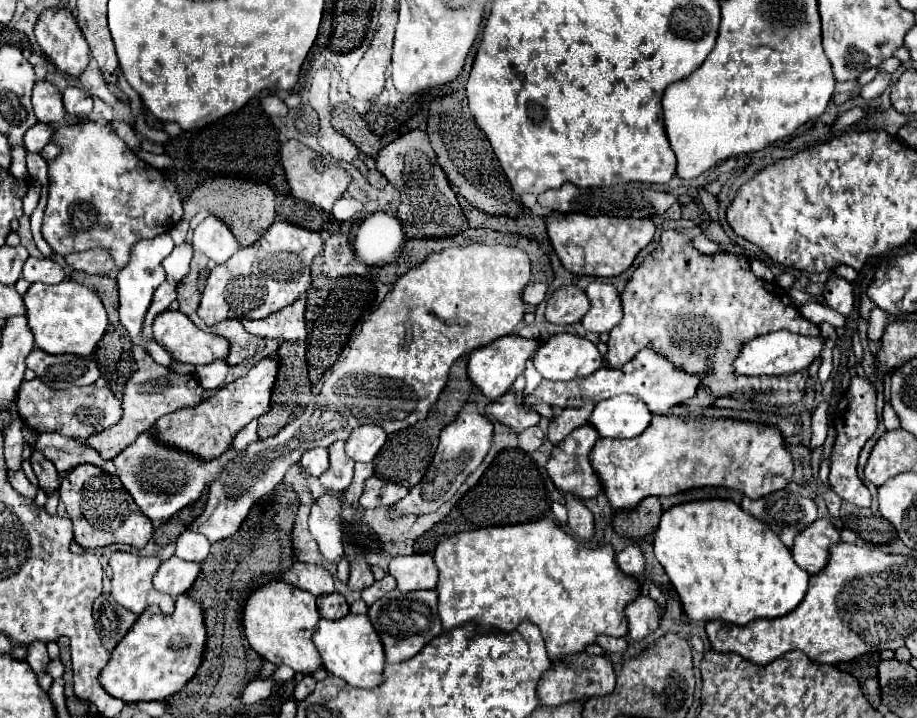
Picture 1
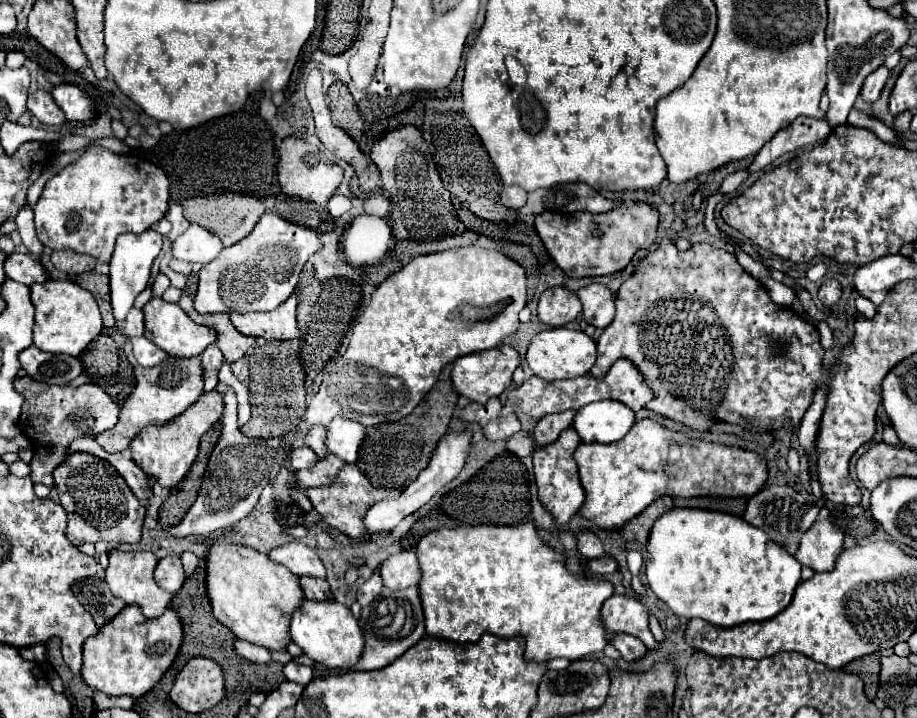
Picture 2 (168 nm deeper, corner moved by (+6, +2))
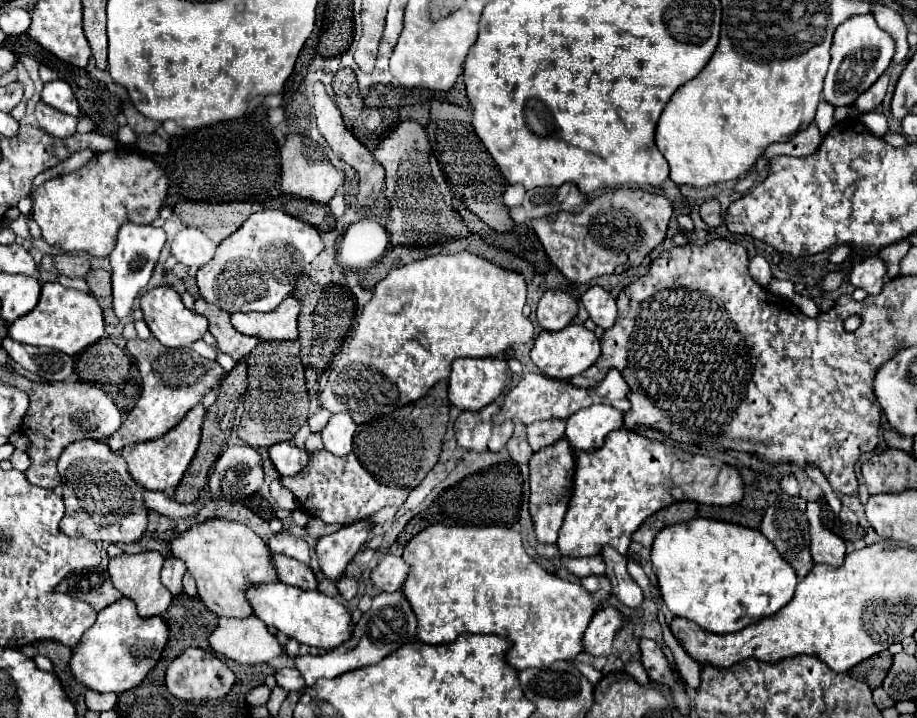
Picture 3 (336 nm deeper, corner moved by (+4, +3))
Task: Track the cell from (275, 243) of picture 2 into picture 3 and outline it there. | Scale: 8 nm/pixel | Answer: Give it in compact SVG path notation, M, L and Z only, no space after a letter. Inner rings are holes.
M265 209L253 213L245 225L235 231L231 237L227 237L223 243L219 243L215 257L203 265L197 271L197 285L199 295L211 303L217 305L223 311L235 313L235 311L273 311L295 287L297 277L303 271L303 263L311 263L319 253L323 251L323 241L315 227L275 209Z

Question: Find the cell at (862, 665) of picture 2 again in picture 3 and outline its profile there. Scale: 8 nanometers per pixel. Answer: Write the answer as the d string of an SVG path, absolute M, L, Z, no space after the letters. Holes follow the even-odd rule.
M881 651L861 663L857 663L855 667L849 669L849 675L853 675L855 679L861 679L865 681L871 689L877 689L881 687L889 667L891 667L891 661L893 661L893 655L889 651Z

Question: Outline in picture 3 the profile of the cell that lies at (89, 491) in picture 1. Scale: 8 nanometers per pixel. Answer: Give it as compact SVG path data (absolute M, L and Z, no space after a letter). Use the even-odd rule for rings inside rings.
M75 441L65 447L63 455L57 463L63 487L63 501L65 501L65 517L61 519L61 531L67 537L85 537L91 541L107 541L107 543L133 543L137 541L147 527L147 509L143 503L143 487L137 485L123 461L121 455L113 453L105 443L99 441Z

